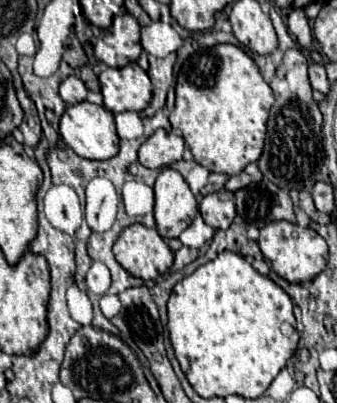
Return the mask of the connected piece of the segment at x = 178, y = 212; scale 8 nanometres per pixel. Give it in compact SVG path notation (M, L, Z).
M165 167L155 181L155 223L163 239L179 237L199 213L197 199L179 171Z

